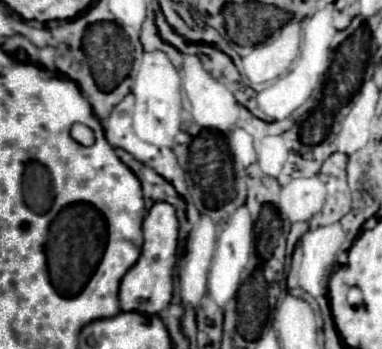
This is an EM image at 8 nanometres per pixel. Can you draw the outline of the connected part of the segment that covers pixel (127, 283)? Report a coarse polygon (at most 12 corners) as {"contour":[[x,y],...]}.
{"contour":[[176,209],[144,217],[142,255],[120,283],[120,309],[158,315],[172,299]]}

